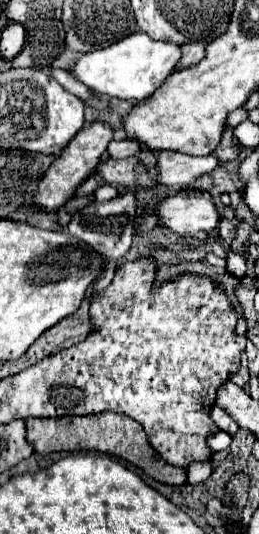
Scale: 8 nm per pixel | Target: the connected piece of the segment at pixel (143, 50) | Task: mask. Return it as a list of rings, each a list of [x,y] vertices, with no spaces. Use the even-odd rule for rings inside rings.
[[[134,32],[108,48],[84,54],[76,62],[72,74],[76,76],[76,80],[86,84],[94,92],[142,102],[162,84],[162,78],[166,78],[166,74],[174,70],[180,58],[182,58],[182,48],[178,44],[152,40],[144,32]]]

